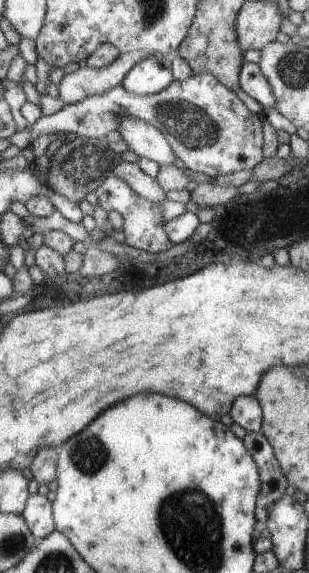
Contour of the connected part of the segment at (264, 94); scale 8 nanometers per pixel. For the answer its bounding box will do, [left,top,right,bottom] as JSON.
[239,61,276,108]

